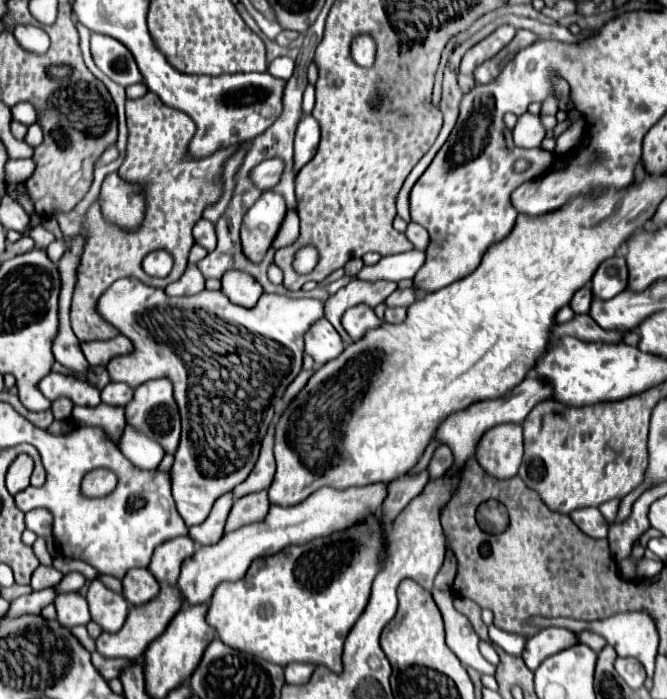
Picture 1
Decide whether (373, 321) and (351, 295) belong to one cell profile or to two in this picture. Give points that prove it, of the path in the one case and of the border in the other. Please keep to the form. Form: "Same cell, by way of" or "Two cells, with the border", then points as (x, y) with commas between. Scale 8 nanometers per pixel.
Two cells, with the border (353, 341), (341, 323), (343, 313), (346, 313), (347, 309), (359, 304), (369, 305), (374, 309)

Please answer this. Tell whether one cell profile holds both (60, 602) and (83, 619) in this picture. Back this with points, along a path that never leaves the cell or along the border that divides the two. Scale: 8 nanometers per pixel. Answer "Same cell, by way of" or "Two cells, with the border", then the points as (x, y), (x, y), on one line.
Same cell, by way of (72, 612)

